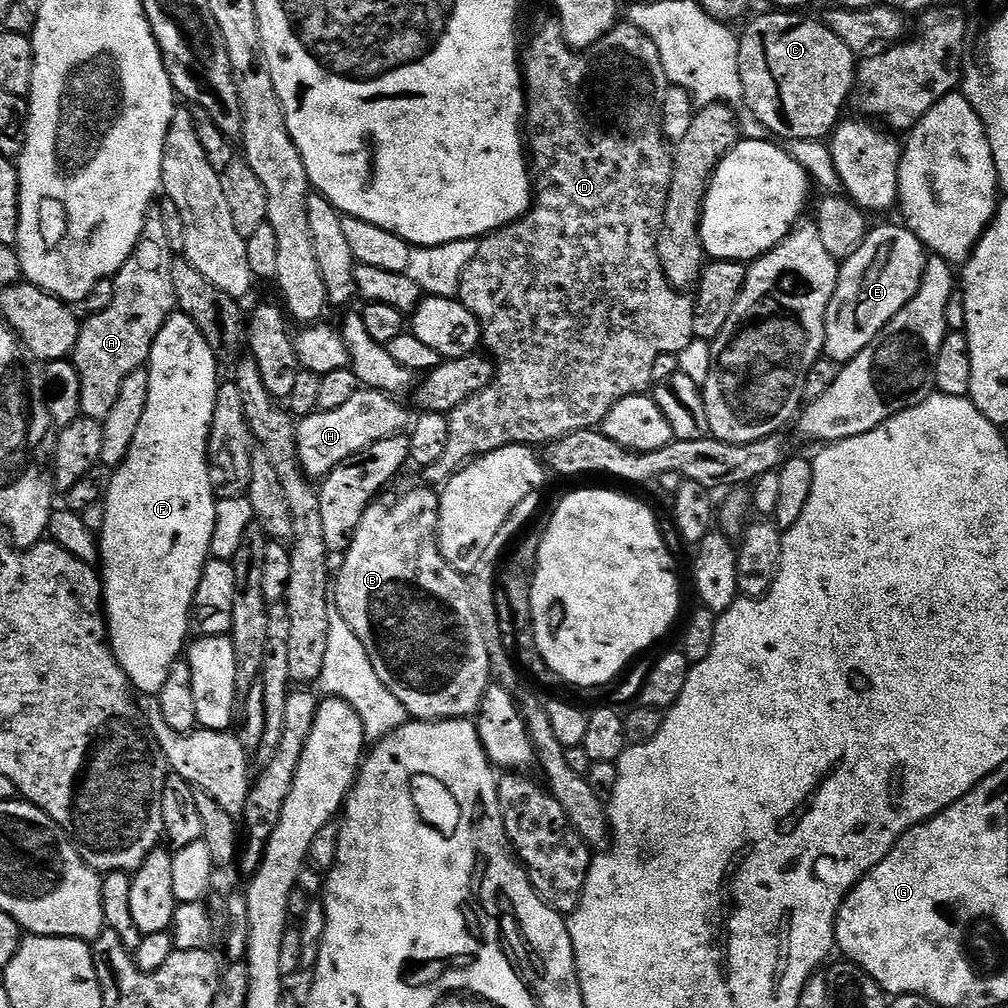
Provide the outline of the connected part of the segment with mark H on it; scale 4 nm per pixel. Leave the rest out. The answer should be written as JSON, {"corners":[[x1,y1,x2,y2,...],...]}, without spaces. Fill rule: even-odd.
{"corners":[[361,390,354,394,354,398,350,398,350,402,338,406,338,410,317,410,301,419,296,425,296,433,300,465,305,476,313,482,319,482,330,474,330,470,334,470,334,466,358,454,358,450,366,450,366,446,374,446,374,442,401,435,409,420,403,406,396,400,399,399,387,392]]}

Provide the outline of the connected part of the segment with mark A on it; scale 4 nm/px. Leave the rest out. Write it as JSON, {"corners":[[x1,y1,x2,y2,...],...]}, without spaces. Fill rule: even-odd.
{"corners":[[153,206,148,210,148,217,144,220,144,229,140,235,140,243,130,254,127,262,120,267,114,277,116,289,114,290,114,302,101,312,93,312,80,325,76,350,70,359,76,365,78,378,82,386,82,402,80,410,83,415,92,420,103,422,110,414,115,400,118,398,118,390,122,390,122,382,130,374,141,371,147,365,154,342,167,322,169,316,177,311,176,295,174,294,174,274,172,273,172,261,174,249,166,238,166,226,162,226,162,214,159,207]]}

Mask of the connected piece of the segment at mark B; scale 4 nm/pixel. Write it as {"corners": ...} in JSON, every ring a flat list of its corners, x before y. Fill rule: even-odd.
{"corners":[[431,487,408,488,405,492,396,492,393,496,384,494,379,497,362,514,362,522,358,522,358,530,352,536,352,545,343,553,340,564,340,573,334,576,334,607,341,611,342,618,346,620,350,629,358,636,358,640,365,647,374,671,387,690,394,694,405,707,407,715,414,720,466,720,475,717,480,711,480,703,488,685,493,683,491,676,490,657,486,654,479,636,478,622,475,620,473,607,470,606,470,590,468,581,458,570,454,570,442,558,440,543,436,537,438,518,440,517,440,497]]}

